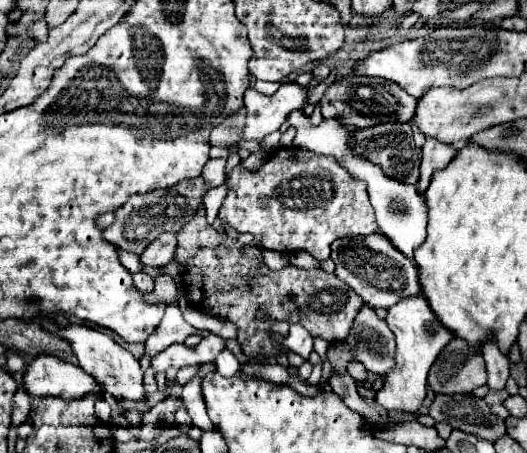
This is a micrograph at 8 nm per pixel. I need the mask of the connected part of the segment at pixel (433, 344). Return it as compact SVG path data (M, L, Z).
M422 294L402 298L396 306L388 308L386 324L396 336L396 368L394 374L384 376L384 388L376 392L376 402L386 410L404 410L418 414L418 408L426 398L428 372L440 350L454 338L454 334L438 320Z

